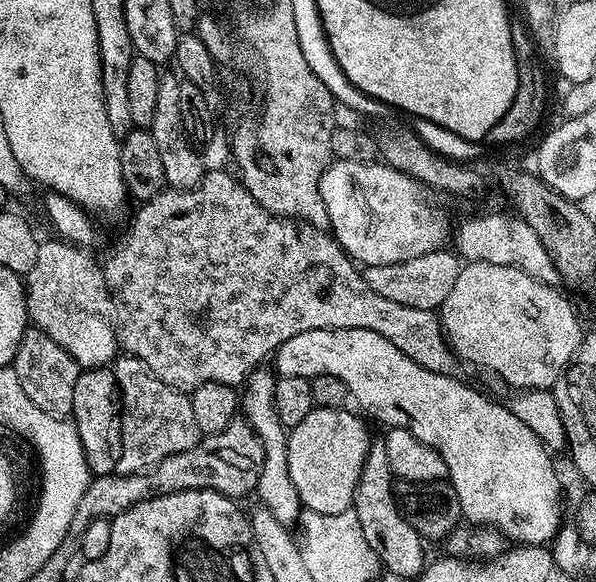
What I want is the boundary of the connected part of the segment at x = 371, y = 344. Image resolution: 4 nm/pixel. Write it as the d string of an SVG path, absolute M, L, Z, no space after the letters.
M362 329L303 331L275 350L271 365L282 377L295 375L312 379L319 375L335 375L335 379L343 379L350 398L358 401L370 418L373 416L375 420L382 421L385 427L411 431L415 439L439 451L443 455L443 463L447 463L448 482L455 487L455 495L459 495L461 515L466 522L474 521L474 526L495 529L518 546L544 546L553 541L557 530L562 527L563 486L555 473L550 450L537 438L535 431L527 427L527 423L515 419L508 404L492 401L487 394L460 381L460 376L448 377L427 371L427 367L419 367L415 359L407 359L407 355L403 355L395 343L383 339L383 335Z

